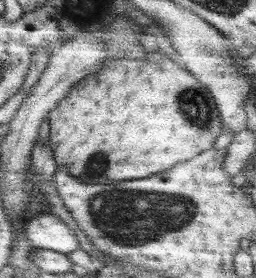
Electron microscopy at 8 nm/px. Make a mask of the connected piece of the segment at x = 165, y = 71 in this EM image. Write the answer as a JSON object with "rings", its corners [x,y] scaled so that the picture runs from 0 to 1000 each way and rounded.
{"rings":[[[641,187],[586,191],[563,219],[480,205],[477,219],[438,219],[402,241],[391,263],[348,270],[301,299],[191,406],[188,525],[227,597],[250,597],[305,644],[336,644],[336,658],[508,651],[633,622],[703,579],[832,532],[836,511],[871,475],[871,442],[824,335],[770,277]]]}

